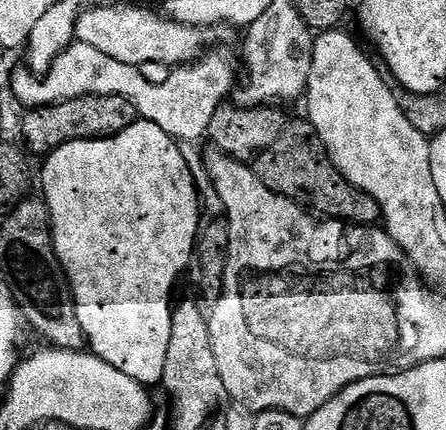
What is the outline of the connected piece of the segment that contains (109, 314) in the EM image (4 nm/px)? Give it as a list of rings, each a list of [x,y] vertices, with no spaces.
[[[139,121],[115,135],[113,139],[81,139],[57,147],[55,151],[45,156],[46,168],[42,171],[43,193],[41,194],[44,196],[46,208],[50,210],[50,226],[54,228],[54,248],[62,268],[66,270],[66,280],[70,283],[70,291],[74,295],[76,317],[80,317],[80,325],[86,334],[89,350],[104,361],[108,361],[112,369],[120,369],[120,373],[132,377],[137,383],[143,385],[161,384],[164,377],[164,361],[168,361],[168,341],[172,337],[172,317],[174,316],[170,294],[174,291],[174,282],[177,281],[178,274],[189,263],[191,266],[196,255],[196,244],[200,238],[198,190],[186,164],[187,152],[181,149],[183,150],[179,140],[164,133],[160,125]]]

